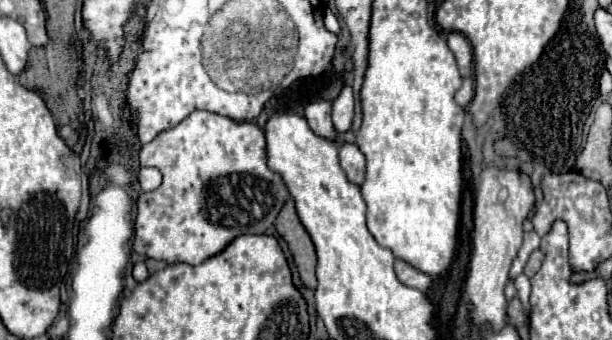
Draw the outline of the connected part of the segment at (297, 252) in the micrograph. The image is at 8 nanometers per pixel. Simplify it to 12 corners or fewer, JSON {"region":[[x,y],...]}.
{"region":[[292,198],[276,230],[290,246],[302,282],[316,288],[316,248]]}

